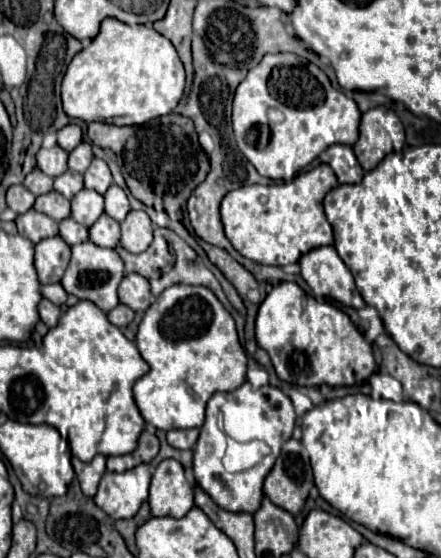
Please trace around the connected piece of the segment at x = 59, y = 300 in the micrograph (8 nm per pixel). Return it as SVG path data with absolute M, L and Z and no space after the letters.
M49 284L49 286L43 286L43 288L41 288L41 294L43 294L43 298L51 300L51 302L57 304L57 306L65 304L65 300L67 300L67 292L63 290L61 284Z

